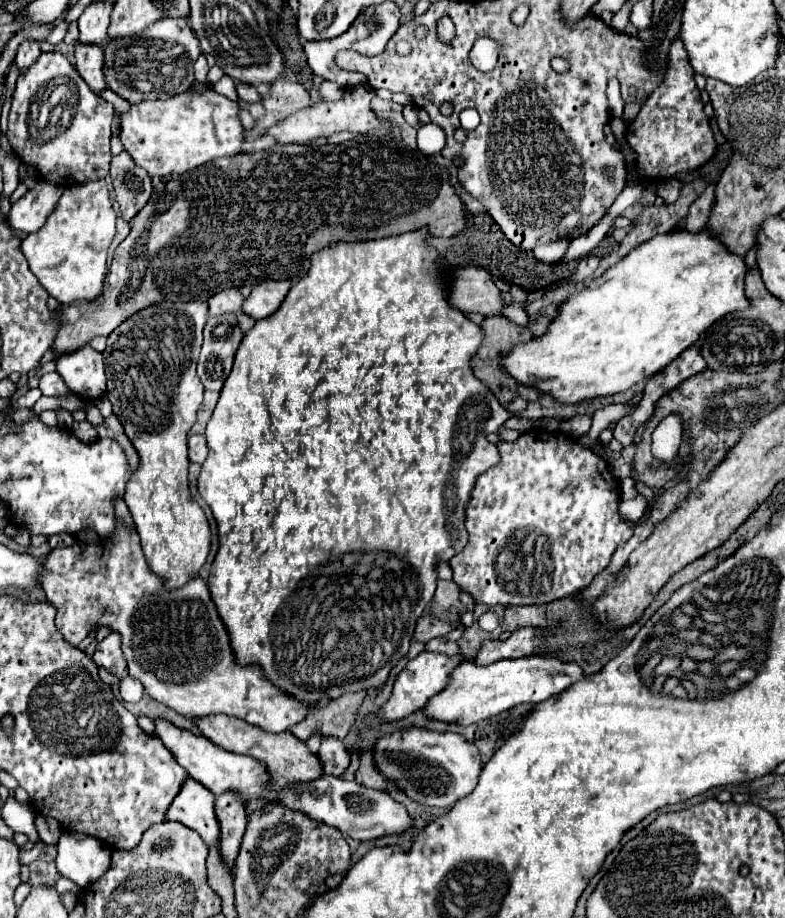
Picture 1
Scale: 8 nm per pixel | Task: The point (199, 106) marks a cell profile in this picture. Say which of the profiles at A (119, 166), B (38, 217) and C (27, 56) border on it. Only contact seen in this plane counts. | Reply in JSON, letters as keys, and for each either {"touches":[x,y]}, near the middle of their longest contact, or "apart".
{"A":{"touches":[137,164]},"B":"apart","C":"apart"}

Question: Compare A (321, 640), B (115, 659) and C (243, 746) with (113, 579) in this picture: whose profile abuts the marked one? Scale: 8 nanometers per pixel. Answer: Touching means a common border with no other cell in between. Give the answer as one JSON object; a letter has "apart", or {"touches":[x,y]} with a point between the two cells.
{"A":{"touches":[250,665]},"B":{"touches":[122,650]},"C":{"touches":[243,721]}}

